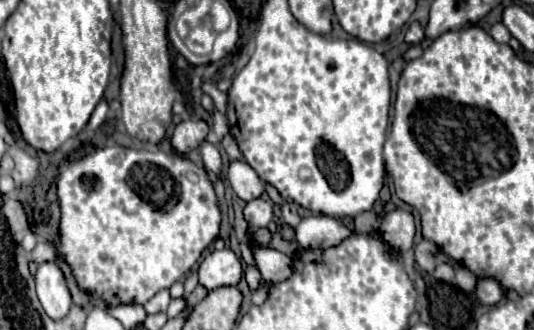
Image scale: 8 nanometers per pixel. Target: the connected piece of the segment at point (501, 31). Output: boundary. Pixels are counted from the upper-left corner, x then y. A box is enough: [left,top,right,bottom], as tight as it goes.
[490,22,510,44]

